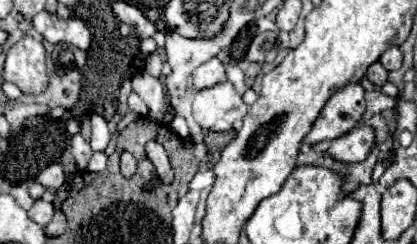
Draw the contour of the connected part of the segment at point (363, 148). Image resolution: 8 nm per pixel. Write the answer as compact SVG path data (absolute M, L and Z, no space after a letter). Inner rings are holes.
M360 125L346 135L334 139L326 153L340 163L360 163L368 157L374 147L374 131L366 125Z

